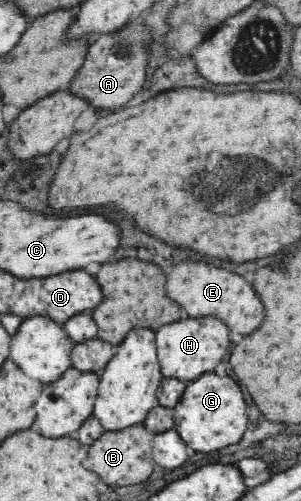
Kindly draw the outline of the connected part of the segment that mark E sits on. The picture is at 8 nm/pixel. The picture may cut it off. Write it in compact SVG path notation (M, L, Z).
M180 262L174 266L174 270L168 274L168 282L166 282L166 290L168 290L168 296L172 300L178 302L182 308L186 308L189 317L206 317L207 315L213 315L220 320L224 320L228 324L228 328L238 334L252 334L262 322L264 322L264 306L260 302L260 298L256 296L254 288L250 282L246 282L242 276L236 274L236 278L232 276L230 280L230 274L224 272L224 268L220 268L214 265L214 268L208 268L208 266L198 266L196 262Z

